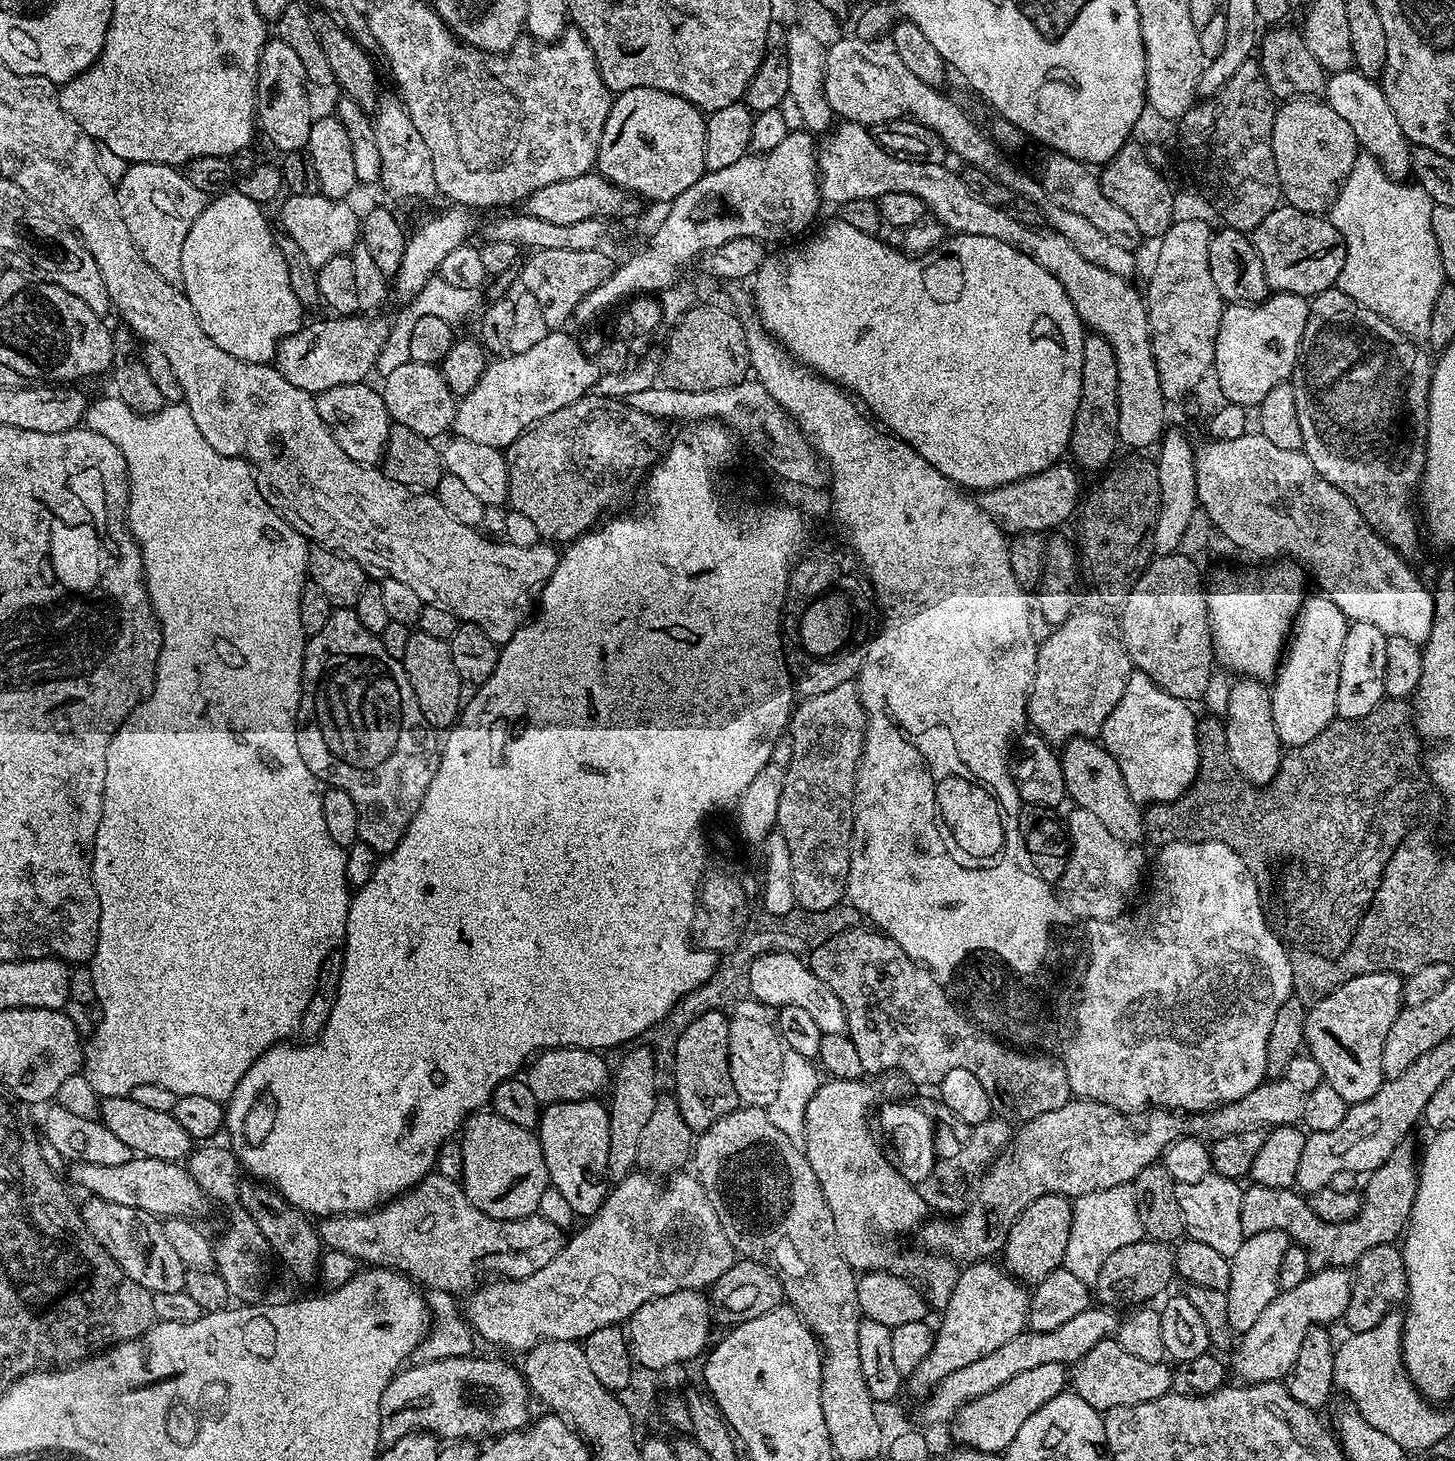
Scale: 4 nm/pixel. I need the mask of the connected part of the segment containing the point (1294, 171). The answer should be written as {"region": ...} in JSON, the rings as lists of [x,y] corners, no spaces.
{"region":[[[1288,98],[1277,107],[1272,149],[1281,197],[1291,207],[1313,214],[1323,213],[1336,199],[1358,155],[1354,130],[1320,98]]]}

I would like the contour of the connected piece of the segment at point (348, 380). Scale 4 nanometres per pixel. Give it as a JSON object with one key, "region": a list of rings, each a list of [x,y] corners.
{"region":[[[352,314],[347,323],[339,318],[305,323],[280,344],[274,367],[284,375],[286,382],[319,394],[334,386],[358,384],[369,379],[372,367],[388,340],[388,324],[384,320],[367,320],[361,314]]]}

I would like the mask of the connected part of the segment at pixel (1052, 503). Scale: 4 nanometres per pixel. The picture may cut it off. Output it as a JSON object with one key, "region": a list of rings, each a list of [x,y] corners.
{"region":[[[1057,462],[1042,470],[1039,476],[1027,476],[998,488],[989,488],[983,496],[983,508],[1001,525],[1020,532],[1044,534],[1047,528],[1056,528],[1063,520],[1073,519],[1076,512],[1072,506],[1076,496],[1076,479],[1072,472],[1063,469]]]}

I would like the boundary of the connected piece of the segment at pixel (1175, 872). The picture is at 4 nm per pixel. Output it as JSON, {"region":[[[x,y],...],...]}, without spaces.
{"region":[[[1176,838],[1173,844],[1168,844],[1156,856],[1156,865],[1152,868],[1152,893],[1148,896],[1148,901],[1144,905],[1140,904],[1128,920],[1120,920],[1119,923],[1095,926],[1092,925],[1092,965],[1088,971],[1087,987],[1088,992],[1084,992],[1081,998],[1081,1004],[1076,1012],[1076,1026],[1074,1035],[1068,1044],[1068,1054],[1063,1061],[1063,1066],[1068,1072],[1068,1081],[1072,1096],[1082,1100],[1097,1100],[1099,1104],[1108,1104],[1111,1108],[1118,1108],[1121,1111],[1128,1112],[1130,1108],[1144,1108],[1147,1104],[1153,1104],[1156,1108],[1181,1108],[1184,1112],[1204,1112],[1207,1108],[1211,1110],[1219,1109],[1221,1106],[1229,1105],[1238,1098],[1250,1094],[1266,1078],[1266,1042],[1270,1042],[1270,1026],[1274,1026],[1274,1017],[1282,1006],[1293,995],[1292,991],[1292,971],[1288,956],[1284,952],[1284,944],[1272,931],[1268,917],[1266,915],[1265,905],[1262,903],[1262,888],[1256,883],[1256,879],[1250,874],[1248,864],[1242,862],[1242,858],[1230,846],[1226,846],[1220,840],[1211,838]]]}

